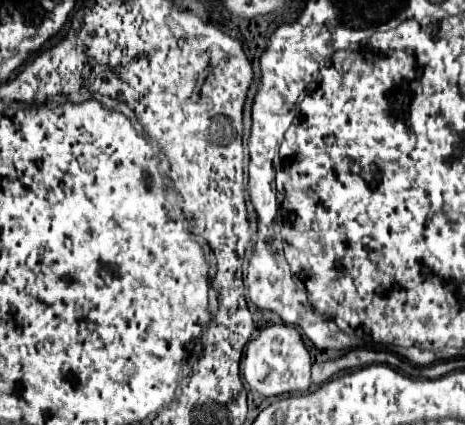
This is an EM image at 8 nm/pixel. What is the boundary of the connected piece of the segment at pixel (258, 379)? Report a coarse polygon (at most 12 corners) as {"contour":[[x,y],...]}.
{"contour":[[271,324],[247,344],[245,382],[263,396],[311,386],[295,326]]}

